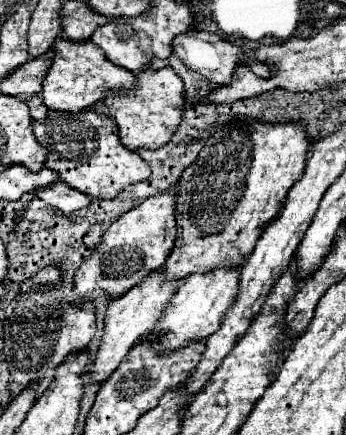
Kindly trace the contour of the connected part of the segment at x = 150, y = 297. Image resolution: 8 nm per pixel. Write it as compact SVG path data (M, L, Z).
M158 268L150 272L148 276L144 276L142 282L132 286L124 296L110 302L108 312L106 312L106 328L104 328L102 344L100 344L94 366L90 368L90 372L94 374L94 382L102 384L104 380L108 380L108 376L124 360L124 356L138 342L138 338L148 334L148 328L156 326L156 322L164 314L164 308L168 308L172 296L176 294L176 288L180 288L178 280L168 280L164 268Z

